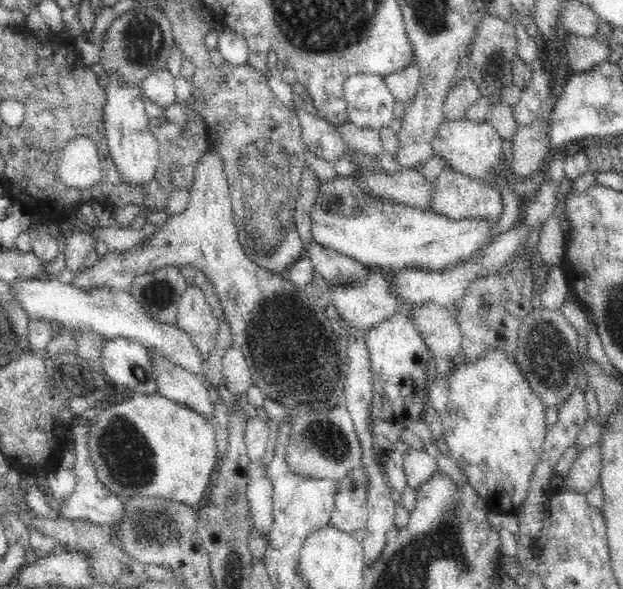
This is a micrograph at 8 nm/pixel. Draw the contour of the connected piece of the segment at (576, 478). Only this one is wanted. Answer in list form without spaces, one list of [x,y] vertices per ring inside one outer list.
[[[601,443],[594,444],[589,448],[580,450],[575,460],[573,461],[570,469],[568,469],[568,477],[563,479],[566,486],[570,486],[572,490],[589,492],[599,481],[601,474]]]

